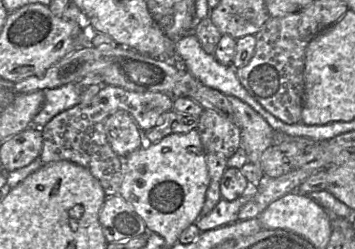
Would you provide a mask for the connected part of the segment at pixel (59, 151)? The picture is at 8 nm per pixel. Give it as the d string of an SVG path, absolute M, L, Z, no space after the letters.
M106 85L92 98L89 105L79 103L63 111L41 129L43 145L39 158L43 165L67 160L87 168L100 182L106 197L114 196L119 193L123 180L123 160L107 141L105 120L117 110L125 110L145 132L156 125L163 113L173 109L173 100L173 97L161 92L138 93Z

